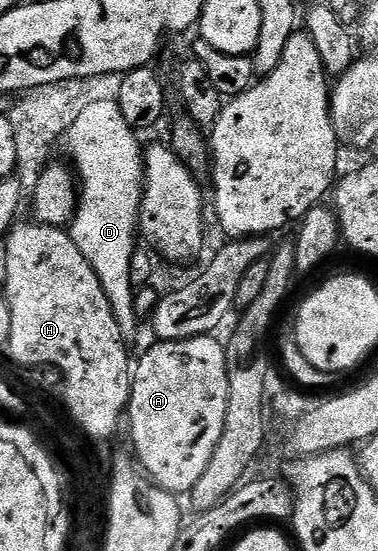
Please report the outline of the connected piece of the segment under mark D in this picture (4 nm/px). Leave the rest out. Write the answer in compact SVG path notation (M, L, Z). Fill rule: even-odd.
M107 100L96 101L82 109L77 121L61 136L79 186L75 217L69 224L71 239L89 265L93 265L105 289L105 297L109 297L113 317L117 317L124 333L131 333L137 322L136 288L130 283L130 263L137 250L135 235L137 239L145 182L145 151L142 146L139 148L135 135L138 135L136 128L127 124L118 102Z

